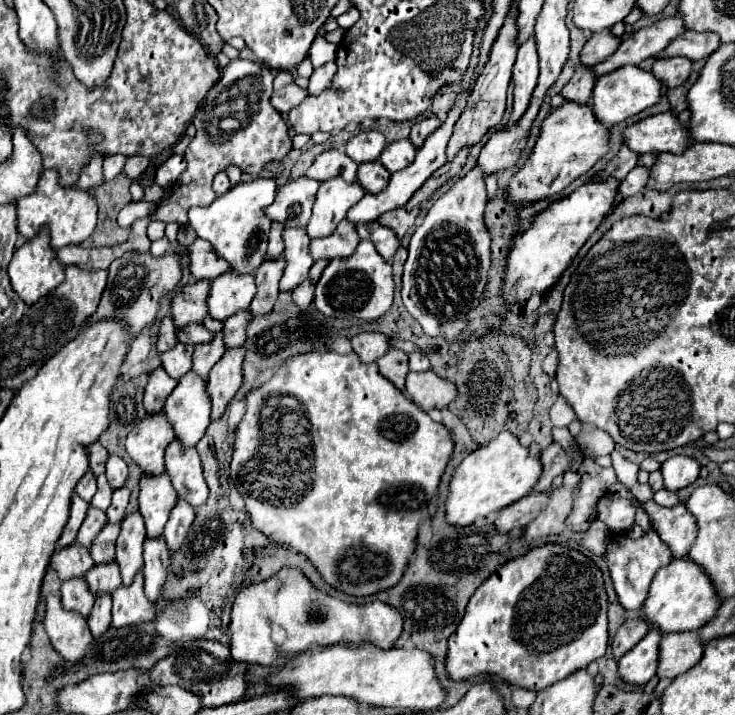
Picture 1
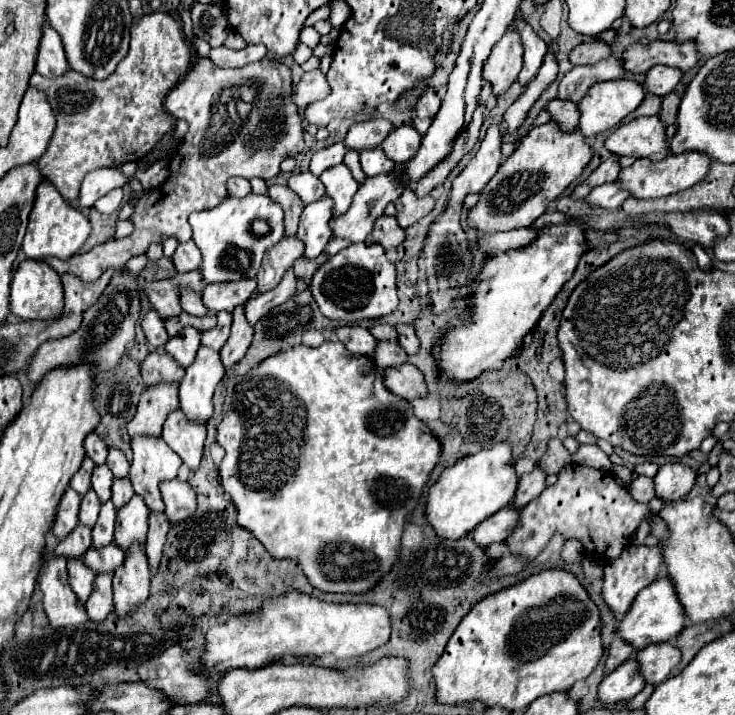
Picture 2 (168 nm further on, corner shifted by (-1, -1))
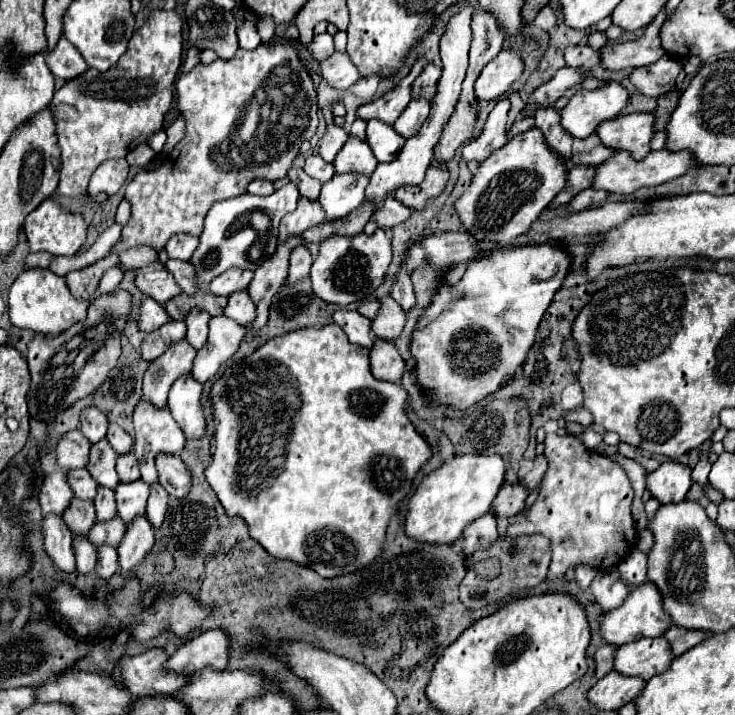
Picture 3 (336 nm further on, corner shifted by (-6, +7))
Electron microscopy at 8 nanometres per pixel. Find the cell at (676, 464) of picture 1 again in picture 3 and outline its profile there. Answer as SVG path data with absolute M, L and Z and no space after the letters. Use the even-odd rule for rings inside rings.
M666 461L654 473L646 475L646 489L654 499L664 503L680 503L692 485L690 467Z

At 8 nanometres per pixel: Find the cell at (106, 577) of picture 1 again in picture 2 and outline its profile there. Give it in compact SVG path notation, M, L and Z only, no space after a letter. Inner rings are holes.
M107 545L107 547L89 547L89 551L85 553L83 563L93 569L97 575L99 573L115 573L119 569L119 565L125 561L125 553L117 547L117 545Z

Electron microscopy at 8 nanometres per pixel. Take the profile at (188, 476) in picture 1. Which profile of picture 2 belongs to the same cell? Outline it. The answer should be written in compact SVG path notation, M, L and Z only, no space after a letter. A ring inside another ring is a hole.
M177 409L167 417L161 437L183 459L183 465L187 465L191 471L199 467L199 461L203 457L205 425L189 423L183 411Z

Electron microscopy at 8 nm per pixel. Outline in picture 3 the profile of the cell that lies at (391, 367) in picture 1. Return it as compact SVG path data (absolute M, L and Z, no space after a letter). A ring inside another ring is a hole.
M386 295L380 299L380 309L372 321L372 333L376 337L392 341L394 337L400 335L402 327L406 323L406 313L404 309L392 299L392 295Z

